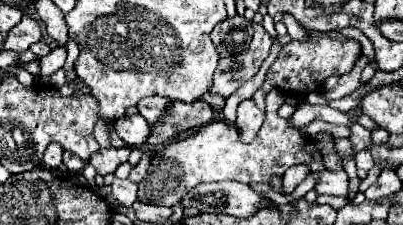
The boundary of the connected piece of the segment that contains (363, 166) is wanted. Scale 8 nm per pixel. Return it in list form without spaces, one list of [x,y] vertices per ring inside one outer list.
[[[363,150],[354,155],[359,170],[369,171],[374,165],[374,159],[369,150]]]

